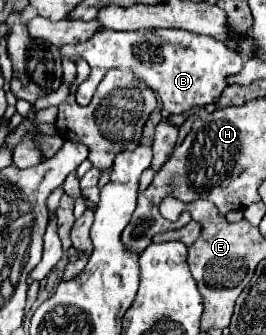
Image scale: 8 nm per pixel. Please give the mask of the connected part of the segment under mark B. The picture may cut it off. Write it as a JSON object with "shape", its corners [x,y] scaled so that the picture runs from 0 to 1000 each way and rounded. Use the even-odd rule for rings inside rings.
{"shape":[[[372,84],[327,125],[237,137],[229,167],[320,173],[342,197],[335,233],[289,263],[289,304],[305,316],[342,304],[342,287],[372,257],[372,245],[387,239],[387,227],[432,203],[538,239],[568,263],[568,275],[605,299],[613,322],[635,340],[688,340],[718,322],[801,310],[808,293],[846,263],[846,233],[891,221],[914,197],[914,173],[816,113],[733,101],[726,137],[695,143],[628,125],[613,107],[590,101],[590,90],[553,90],[553,84],[485,90],[485,96]]]}

